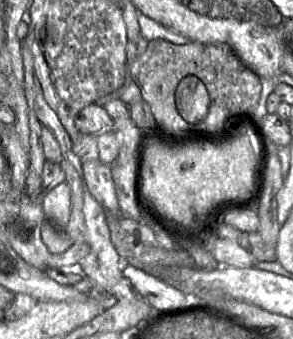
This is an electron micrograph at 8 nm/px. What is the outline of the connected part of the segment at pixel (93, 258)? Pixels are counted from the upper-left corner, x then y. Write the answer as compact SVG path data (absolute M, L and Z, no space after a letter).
M42 91L36 95L34 109L42 126L52 132L60 146L61 166L65 173L65 183L70 190L70 216L66 232L74 239L73 244L83 242L89 247L88 254L78 265L80 272L83 277L87 277L93 282L95 291L98 288L105 288L110 293L110 295L104 296L115 296L117 300L135 298L136 292L122 273L122 267L129 264L123 261L110 239L107 213L87 190L81 175L81 162L73 151L72 140L56 113L46 102Z

